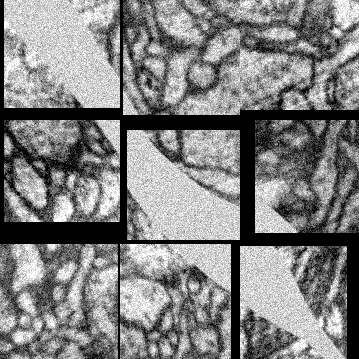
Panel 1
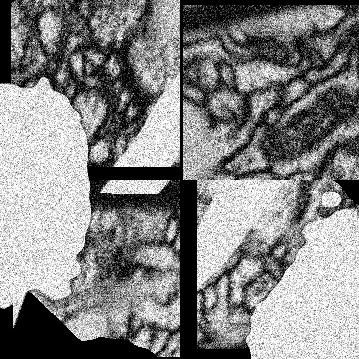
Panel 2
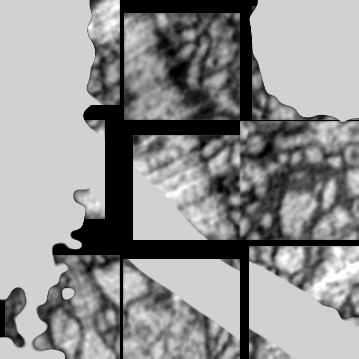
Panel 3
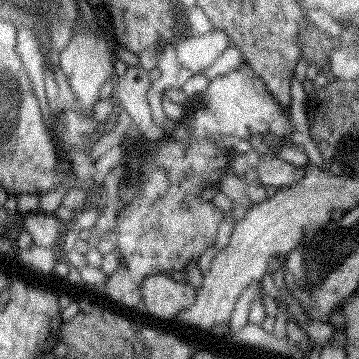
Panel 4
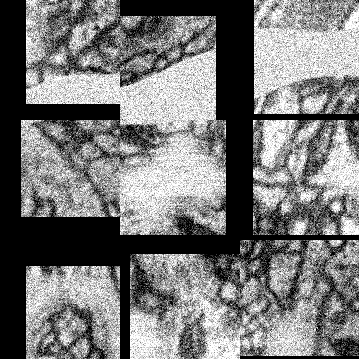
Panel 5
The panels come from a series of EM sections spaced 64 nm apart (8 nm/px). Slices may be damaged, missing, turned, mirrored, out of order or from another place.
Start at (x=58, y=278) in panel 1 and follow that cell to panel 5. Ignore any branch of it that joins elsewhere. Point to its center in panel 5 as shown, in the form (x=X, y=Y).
(x=228, y=292)

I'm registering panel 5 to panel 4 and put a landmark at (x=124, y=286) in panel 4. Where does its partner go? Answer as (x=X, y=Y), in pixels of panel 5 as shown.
(x=201, y=279)

